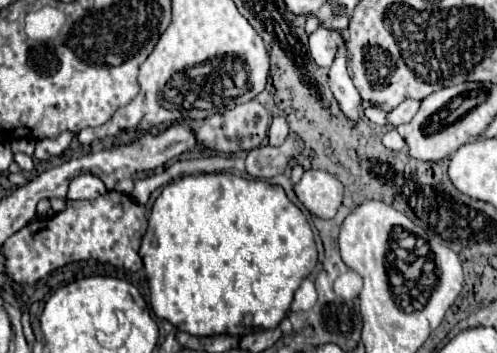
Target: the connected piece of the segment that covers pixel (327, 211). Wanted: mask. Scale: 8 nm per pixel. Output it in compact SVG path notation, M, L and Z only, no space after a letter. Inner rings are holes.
M310 169L304 171L302 179L294 185L294 193L312 215L332 219L336 209L342 205L344 185L326 171Z

